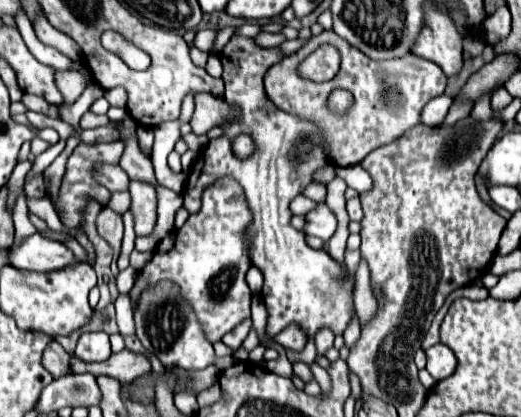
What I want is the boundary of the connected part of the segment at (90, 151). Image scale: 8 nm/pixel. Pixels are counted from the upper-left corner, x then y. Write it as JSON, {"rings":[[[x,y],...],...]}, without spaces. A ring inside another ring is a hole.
{"rings":[[[123,141],[95,143],[95,145],[81,143],[81,145],[75,147],[75,151],[71,153],[71,157],[67,159],[65,175],[63,175],[63,181],[61,181],[61,187],[59,187],[57,209],[59,209],[59,219],[61,219],[61,223],[63,223],[69,231],[77,229],[77,227],[83,223],[87,199],[95,199],[95,201],[107,205],[111,193],[109,193],[103,185],[97,183],[97,179],[93,177],[93,171],[95,171],[95,165],[97,165],[97,163],[119,163],[119,159],[121,159],[121,155],[123,155],[123,149],[125,149],[125,143],[123,143]]]}

